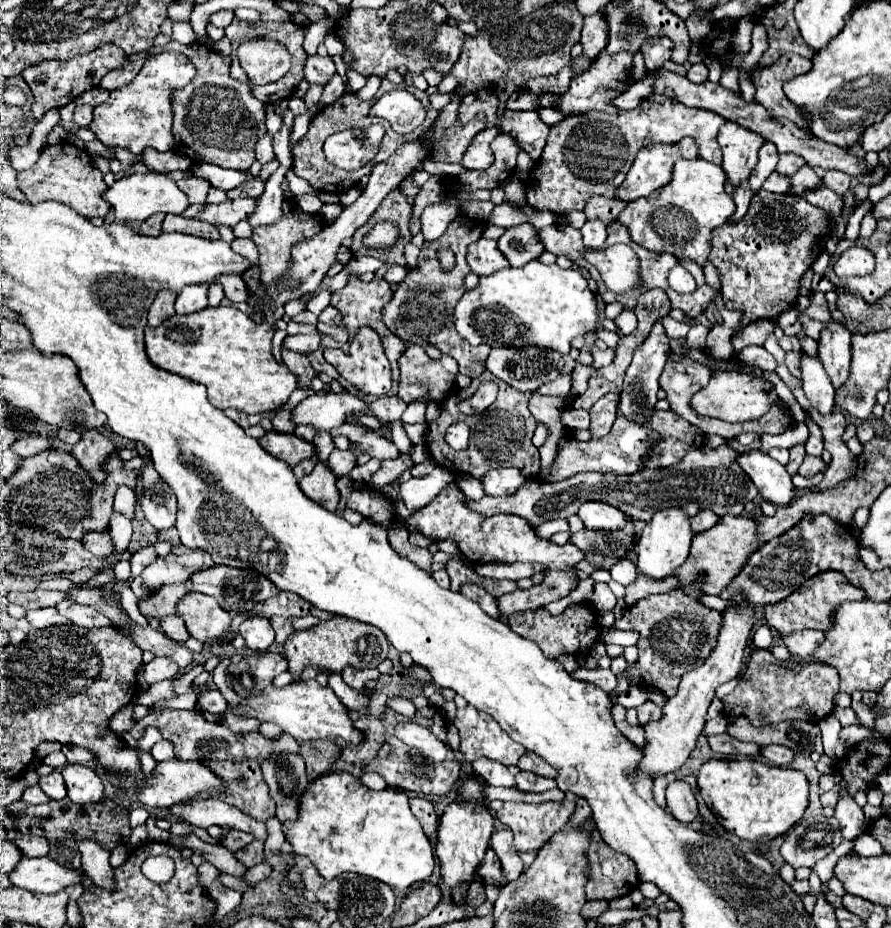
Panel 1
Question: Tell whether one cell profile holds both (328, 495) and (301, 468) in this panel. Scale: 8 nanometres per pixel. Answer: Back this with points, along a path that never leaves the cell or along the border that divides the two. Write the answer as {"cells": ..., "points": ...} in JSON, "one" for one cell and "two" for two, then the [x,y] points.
{"cells":"two","points":[[299,479],[303,478],[305,475],[310,474],[310,472],[312,472],[312,470],[316,467],[316,464],[319,461]]}

